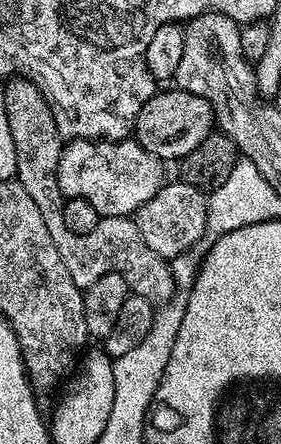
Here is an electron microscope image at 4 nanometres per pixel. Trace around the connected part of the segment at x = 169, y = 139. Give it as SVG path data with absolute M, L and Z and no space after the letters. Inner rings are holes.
M177 87L163 89L166 89L163 93L162 90L155 92L154 96L148 99L148 103L144 103L140 115L134 120L132 137L140 147L144 147L144 151L148 151L159 161L178 163L182 158L192 155L192 151L196 151L196 147L200 147L200 143L204 143L208 135L215 132L216 110L204 98L183 89Z

